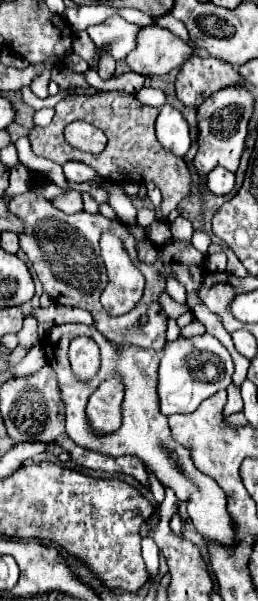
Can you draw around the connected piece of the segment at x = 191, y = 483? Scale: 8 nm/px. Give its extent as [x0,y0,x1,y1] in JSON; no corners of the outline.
[46,325,236,547]

